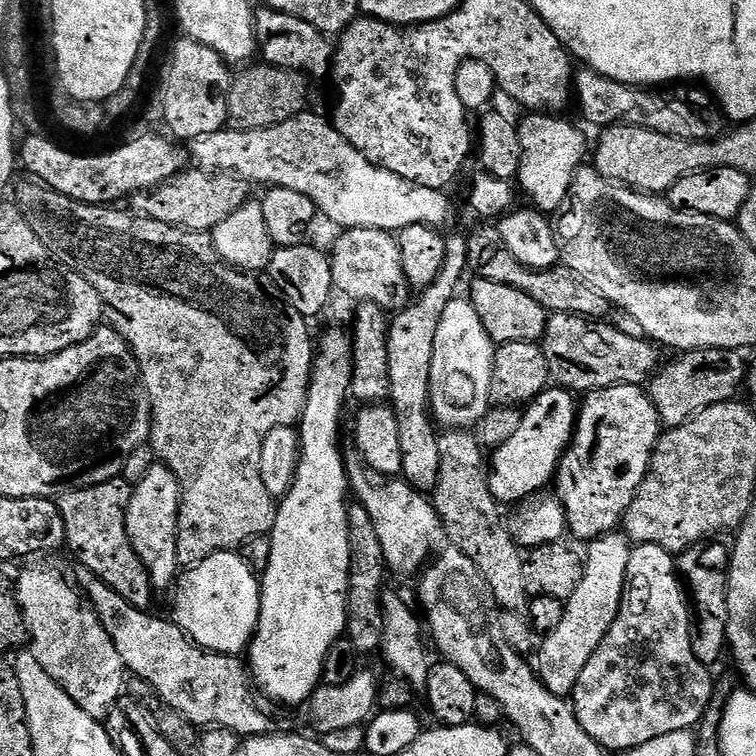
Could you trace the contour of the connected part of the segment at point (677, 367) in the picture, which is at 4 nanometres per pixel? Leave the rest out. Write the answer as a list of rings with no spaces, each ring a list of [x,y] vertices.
[[[699,348],[673,355],[673,360],[657,368],[646,385],[649,398],[658,410],[665,429],[677,428],[694,414],[727,400],[736,400],[746,384],[749,365],[739,351],[731,348]]]

